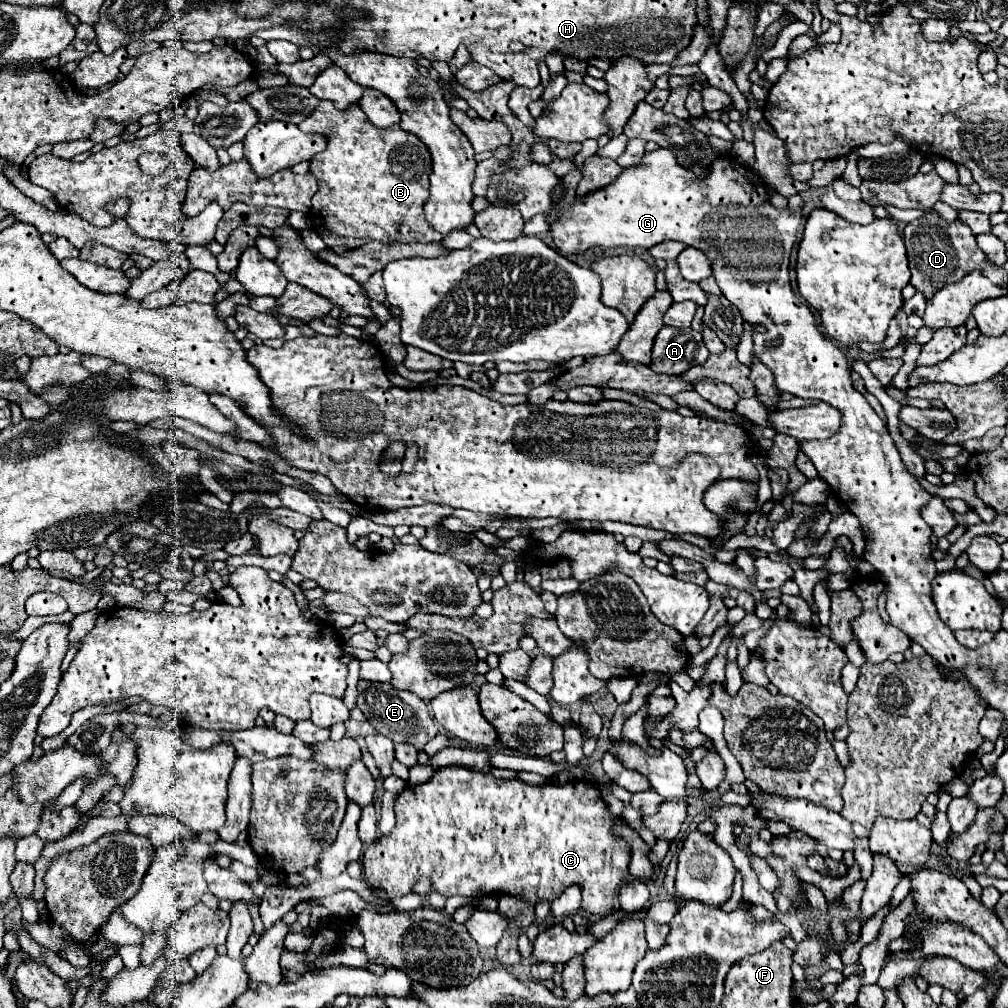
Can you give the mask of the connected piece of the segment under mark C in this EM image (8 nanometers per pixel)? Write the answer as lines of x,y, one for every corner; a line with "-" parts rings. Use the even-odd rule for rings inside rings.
446,766
446,768
438,768
434,772
434,776
420,784
420,786
408,786
406,790
402,790
396,798
396,826
394,830
388,834
388,836
382,836
380,840
376,840
376,844
370,844
364,854
362,854
362,866
364,866
364,880
370,882
370,884
380,884
386,894
390,898
398,898
398,896
404,896
412,890
414,882
420,878
420,876
428,876
432,878
432,884
434,884
434,890
440,892
442,896
472,896
472,898
478,898
478,896
488,896
488,894
510,894
510,896
522,896
526,902
532,902
532,906
536,906
540,900
548,900
552,902
554,898
558,898
568,886
580,886
582,888
582,906
580,910
588,912
588,914
594,914
594,916
606,916
612,912
614,908
614,896
616,896
616,890
620,888
622,882
626,882
630,876
628,876
628,864
630,864
630,844
612,832
618,816
612,816
598,786
592,784
592,782
586,782
586,780
570,780
562,786
558,784
542,784
542,786
532,786
532,784
526,784
522,780
500,780
500,778
494,778
492,774
482,774
482,772
474,772
470,768
462,768
462,766

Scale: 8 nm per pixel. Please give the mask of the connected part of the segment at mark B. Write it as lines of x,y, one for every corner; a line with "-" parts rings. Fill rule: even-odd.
320,102
320,106
300,124
304,132
322,134
328,140
328,148
310,160
310,174
318,180
318,192
312,196
310,228
324,240
324,244
342,254
370,240
384,244
394,242
440,242
442,236
426,222
424,202
428,198
428,176
432,170
432,158
428,148
412,134
404,132
398,124
390,128
376,128
358,106
344,112
336,110
332,102

